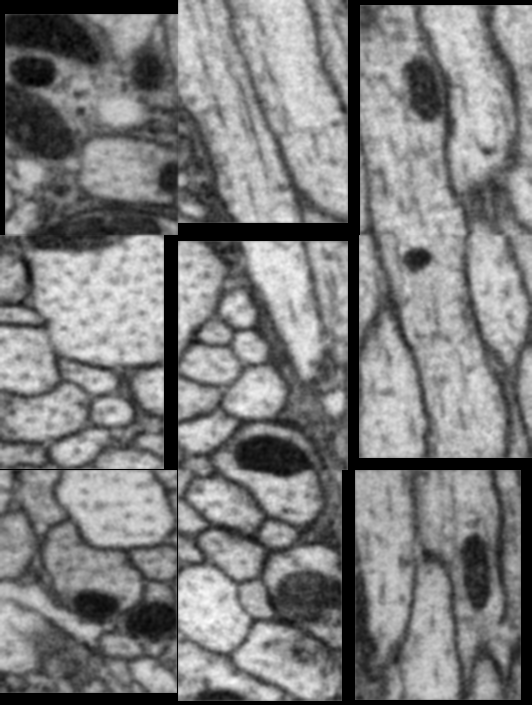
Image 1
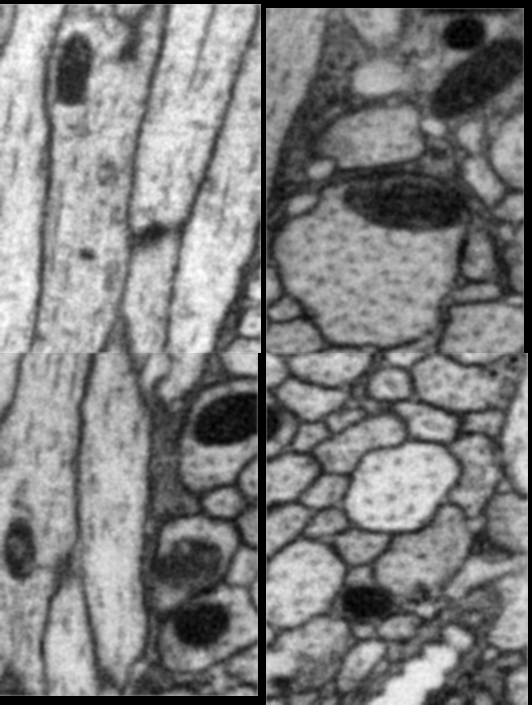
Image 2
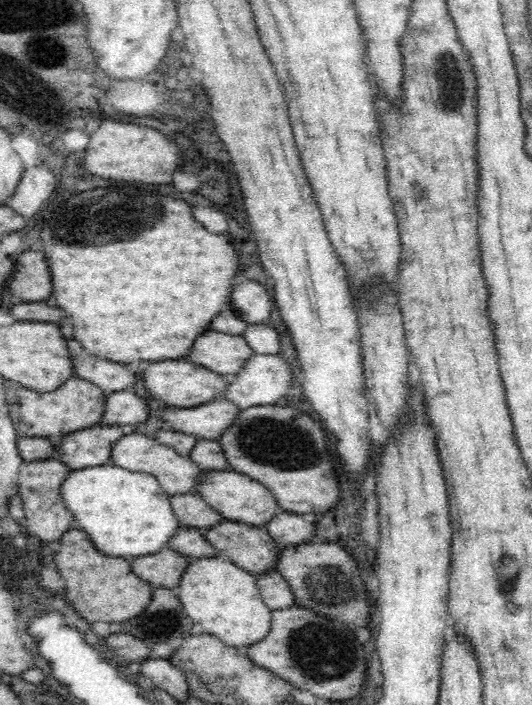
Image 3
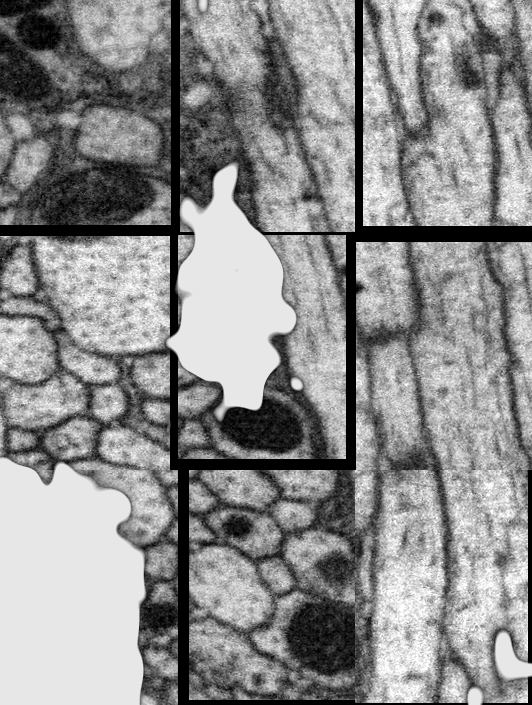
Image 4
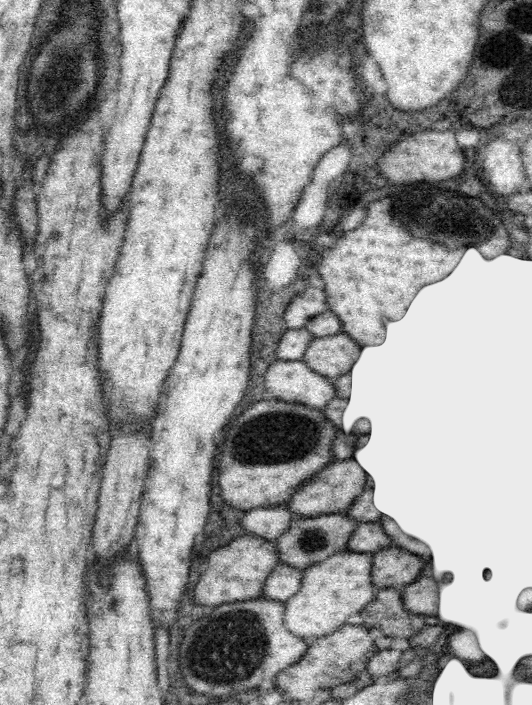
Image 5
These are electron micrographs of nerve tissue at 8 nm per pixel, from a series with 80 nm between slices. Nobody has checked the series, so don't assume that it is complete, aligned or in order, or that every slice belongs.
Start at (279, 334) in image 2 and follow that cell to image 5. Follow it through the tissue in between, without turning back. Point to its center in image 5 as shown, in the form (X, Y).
(330, 356)

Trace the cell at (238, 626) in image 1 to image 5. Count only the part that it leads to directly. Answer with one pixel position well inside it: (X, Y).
(341, 587)

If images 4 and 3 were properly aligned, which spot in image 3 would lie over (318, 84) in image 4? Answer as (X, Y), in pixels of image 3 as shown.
(313, 93)

